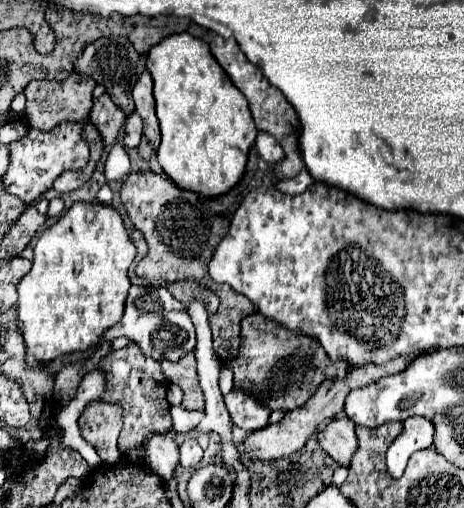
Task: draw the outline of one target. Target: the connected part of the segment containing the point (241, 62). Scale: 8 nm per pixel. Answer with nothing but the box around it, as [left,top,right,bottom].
[209,35,303,179]

